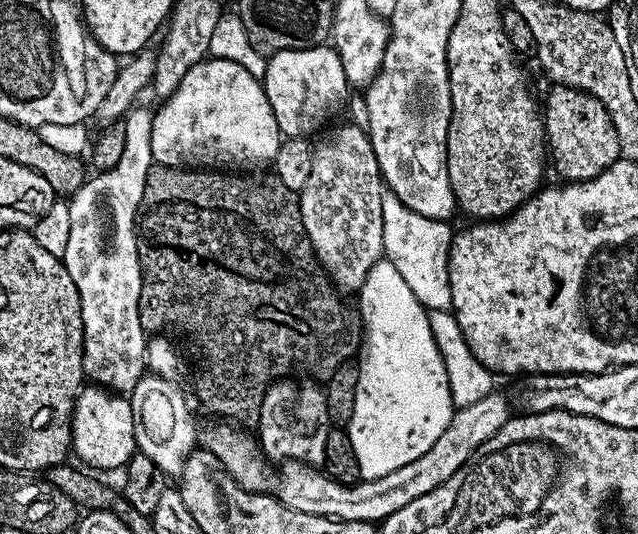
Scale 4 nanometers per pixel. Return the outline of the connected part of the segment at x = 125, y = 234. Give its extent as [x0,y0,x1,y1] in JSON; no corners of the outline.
[62,107,154,395]

